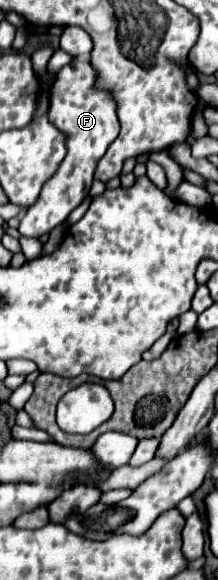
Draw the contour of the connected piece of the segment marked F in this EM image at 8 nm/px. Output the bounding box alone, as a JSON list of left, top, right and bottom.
[18,57,120,237]

